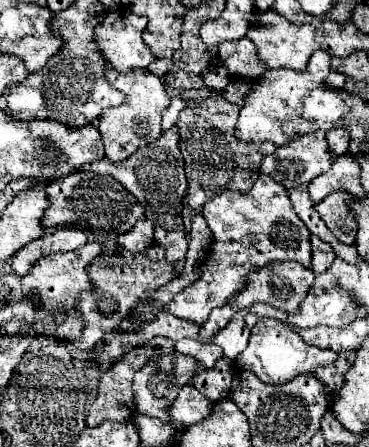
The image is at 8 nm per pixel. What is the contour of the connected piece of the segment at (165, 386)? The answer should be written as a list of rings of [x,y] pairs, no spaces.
[[[170,352],[160,358],[150,358],[146,362],[146,366],[134,374],[132,392],[134,392],[136,412],[144,414],[144,416],[160,418],[162,422],[170,424],[172,420],[168,418],[168,406],[176,400],[176,394],[180,392],[180,388],[192,380],[194,372],[196,372],[196,360],[192,356]]]

